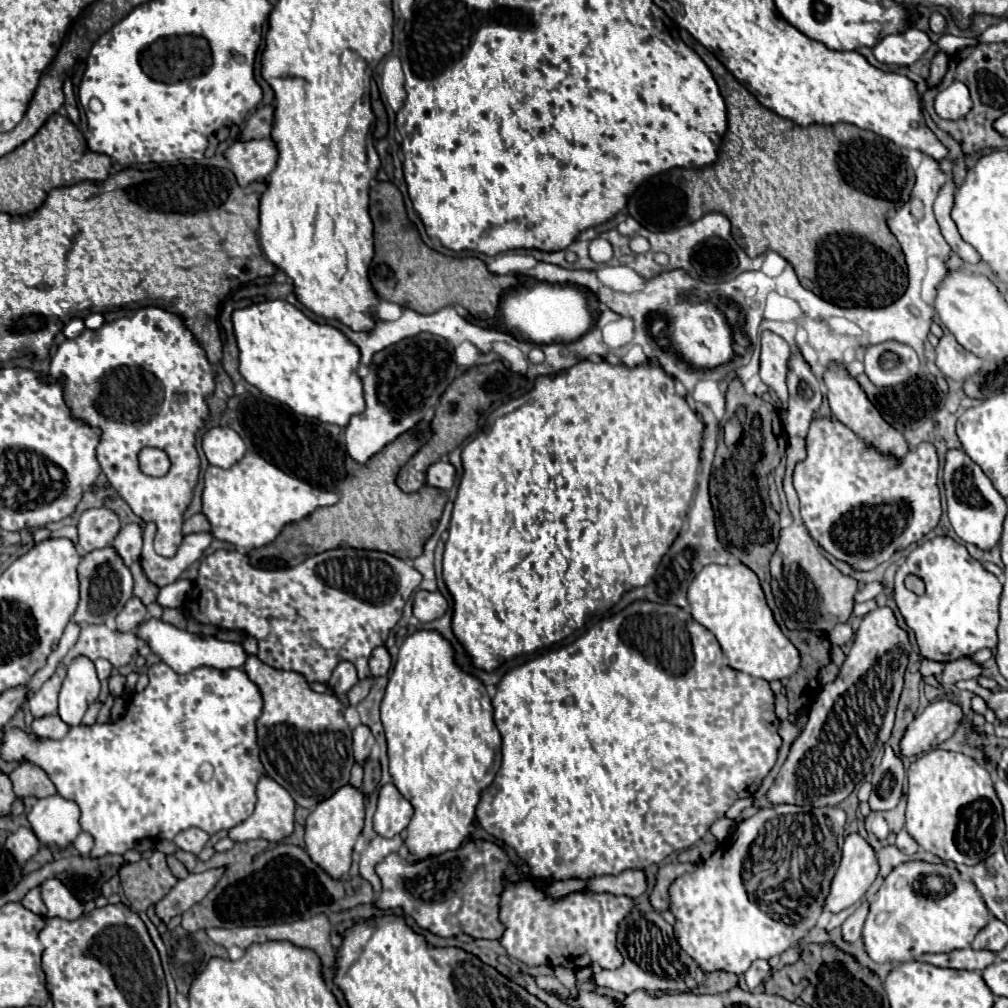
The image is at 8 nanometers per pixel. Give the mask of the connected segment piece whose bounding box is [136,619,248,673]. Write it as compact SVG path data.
M148 619L136 627L136 635L146 641L154 655L158 655L168 667L172 667L176 673L190 673L196 667L214 667L214 669L240 669L246 661L246 651L240 643L220 641L212 635L194 635L186 629L178 629L162 619Z

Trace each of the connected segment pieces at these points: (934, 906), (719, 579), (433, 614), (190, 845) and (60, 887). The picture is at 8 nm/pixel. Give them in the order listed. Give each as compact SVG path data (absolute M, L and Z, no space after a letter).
M910 861L896 867L882 883L876 901L870 903L870 913L864 923L864 945L868 955L876 963L894 961L914 961L920 959L924 953L948 953L954 949L966 949L972 945L976 933L988 923L990 913L982 903L982 895L974 887L960 877L960 873L946 863L924 863L924 861Z
M738 563L738 565L706 565L690 583L688 587L688 603L690 603L690 613L692 617L704 625L708 631L714 633L714 637L718 639L724 655L728 657L728 665L744 671L752 677L760 677L766 681L774 681L774 679L784 679L790 677L798 665L800 665L800 653L798 649L790 643L790 639L780 631L778 623L774 621L774 615L766 603L764 591L760 587L760 579L758 575L748 569L746 565Z
M422 589L416 591L412 611L414 611L414 617L420 623L430 623L430 621L438 619L440 615L446 613L446 609L448 609L448 603L446 603L446 599L438 591L436 593L422 591Z
M190 827L190 829L180 831L172 841L174 841L180 849L198 855L198 853L204 849L206 841L208 841L208 833L204 833L204 831L198 829L198 827Z
M60 879L42 883L42 899L48 907L48 917L78 919L84 913L84 903Z

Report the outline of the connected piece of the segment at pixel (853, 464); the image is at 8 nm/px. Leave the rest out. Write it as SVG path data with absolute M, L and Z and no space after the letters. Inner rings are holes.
M820 417L810 425L806 449L808 457L794 471L800 515L812 539L836 559L868 571L938 525L942 513L936 487L938 457L930 443L920 443L898 463L864 445L838 419Z

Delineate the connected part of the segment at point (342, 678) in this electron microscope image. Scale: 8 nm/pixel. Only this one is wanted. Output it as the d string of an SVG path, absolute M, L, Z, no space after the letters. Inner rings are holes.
M340 661L340 663L336 665L336 669L332 671L332 677L330 677L330 681L328 681L328 687L330 687L334 693L342 695L342 693L348 693L356 683L358 683L356 667L354 667L352 663L348 663L348 661Z

